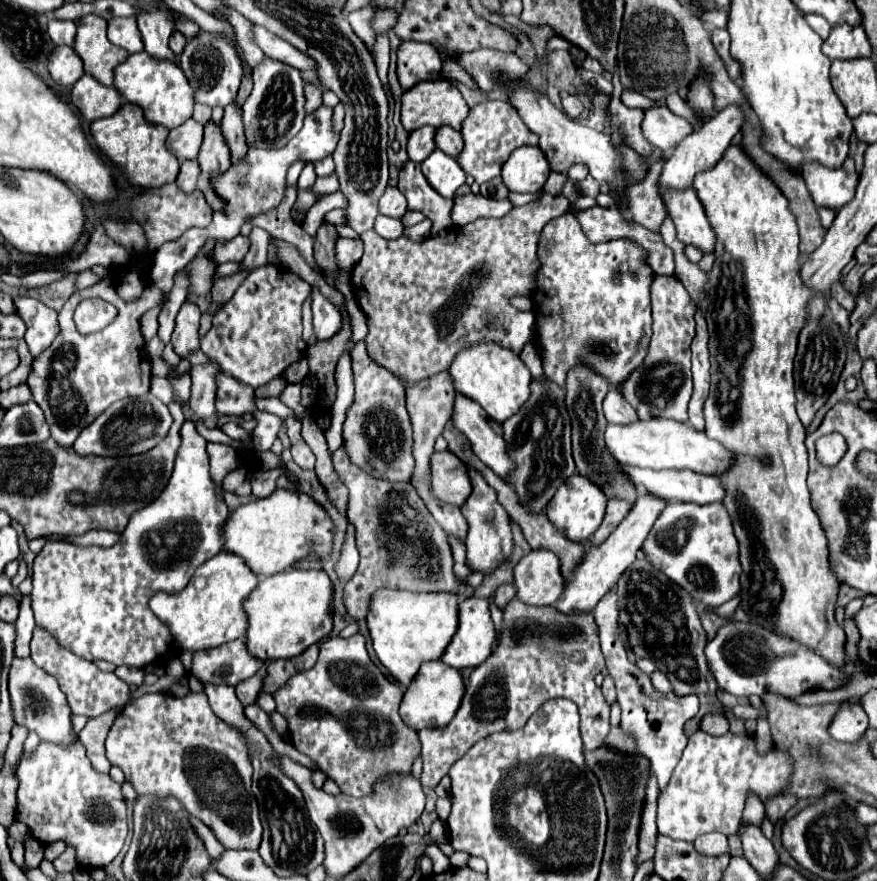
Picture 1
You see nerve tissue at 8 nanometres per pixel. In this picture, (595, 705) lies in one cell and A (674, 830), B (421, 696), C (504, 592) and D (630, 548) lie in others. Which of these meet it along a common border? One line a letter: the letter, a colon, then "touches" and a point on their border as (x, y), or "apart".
A: apart
B: touches (453, 715)
C: touches (507, 603)
D: touches (571, 612)

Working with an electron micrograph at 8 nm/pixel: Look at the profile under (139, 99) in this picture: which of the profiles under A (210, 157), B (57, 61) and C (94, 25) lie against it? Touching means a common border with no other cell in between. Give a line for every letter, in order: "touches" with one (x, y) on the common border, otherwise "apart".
A: apart
B: apart
C: touches (115, 67)

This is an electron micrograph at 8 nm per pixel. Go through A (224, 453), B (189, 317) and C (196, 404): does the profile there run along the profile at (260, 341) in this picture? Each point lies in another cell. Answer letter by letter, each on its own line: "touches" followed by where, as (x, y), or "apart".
A: apart
B: touches (202, 350)
C: touches (216, 362)

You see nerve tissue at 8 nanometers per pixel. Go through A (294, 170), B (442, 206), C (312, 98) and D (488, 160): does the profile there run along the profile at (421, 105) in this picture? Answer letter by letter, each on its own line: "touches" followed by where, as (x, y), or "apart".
A: apart
B: apart
C: apart
D: touches (465, 119)

